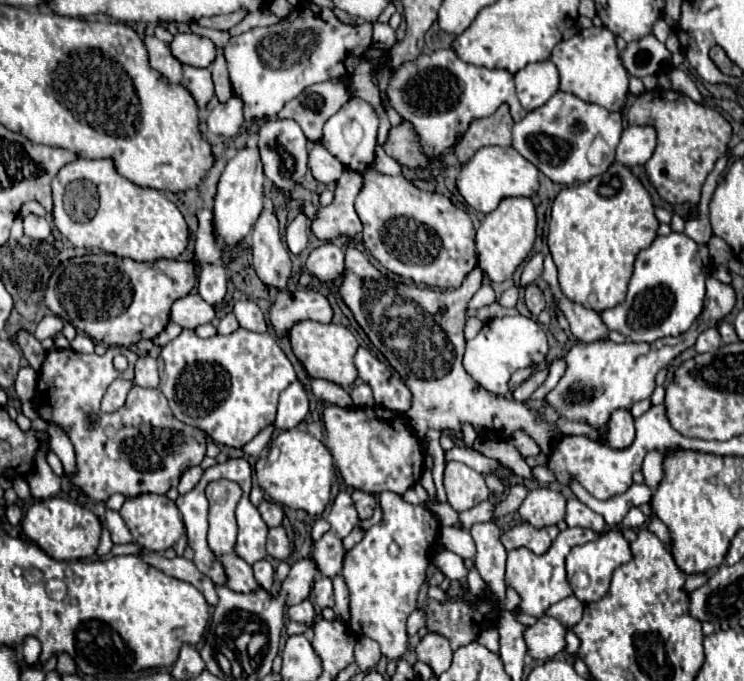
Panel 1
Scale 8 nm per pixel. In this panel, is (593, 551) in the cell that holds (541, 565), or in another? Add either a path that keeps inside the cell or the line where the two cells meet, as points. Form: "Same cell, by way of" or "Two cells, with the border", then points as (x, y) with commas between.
Two cells, with the border (573, 595), (572, 587), (567, 579), (565, 559), (574, 546), (596, 541), (601, 536), (601, 533)

